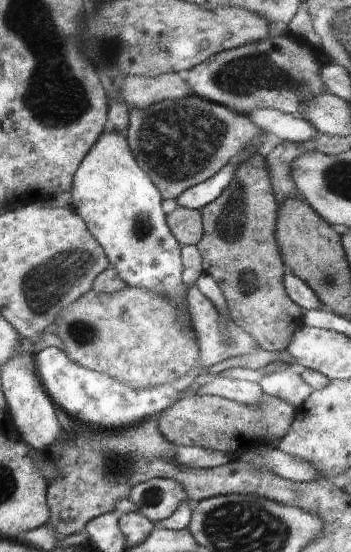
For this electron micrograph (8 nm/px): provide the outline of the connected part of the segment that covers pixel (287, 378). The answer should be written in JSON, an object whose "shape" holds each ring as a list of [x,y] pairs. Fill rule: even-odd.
{"shape":[[[292,367],[268,372],[257,383],[268,396],[282,398],[284,402],[294,406],[294,408],[302,406],[313,391],[313,388],[310,388],[302,380],[302,377],[292,370]]]}

